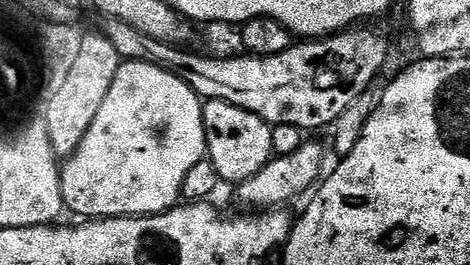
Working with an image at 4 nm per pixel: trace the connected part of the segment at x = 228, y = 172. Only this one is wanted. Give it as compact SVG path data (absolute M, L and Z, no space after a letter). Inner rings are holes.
M211 99L204 104L205 145L207 159L214 163L221 181L240 185L259 173L274 158L271 145L272 126L255 113L239 109L227 101Z

